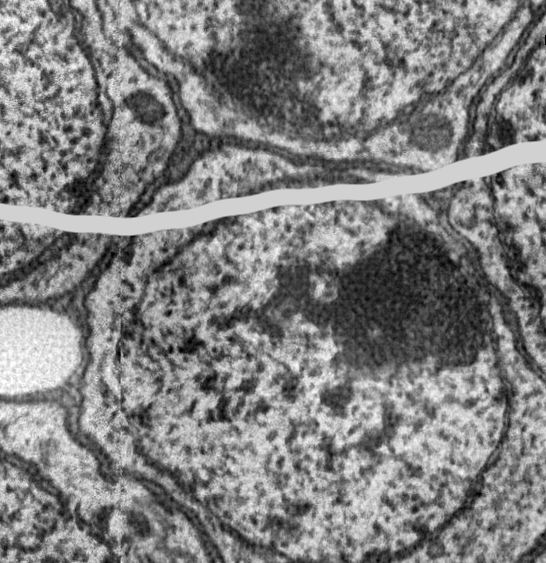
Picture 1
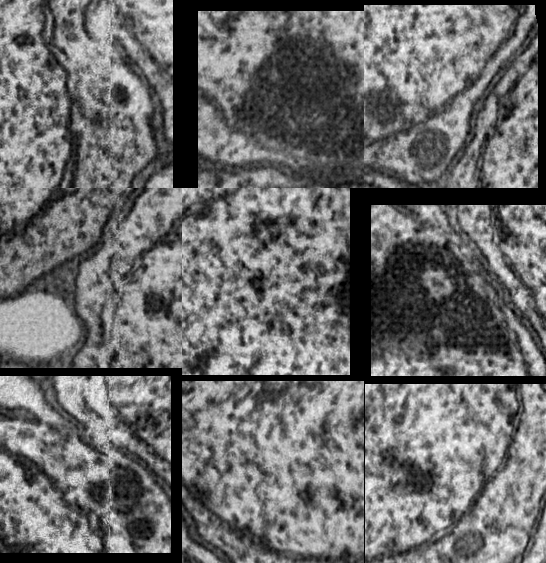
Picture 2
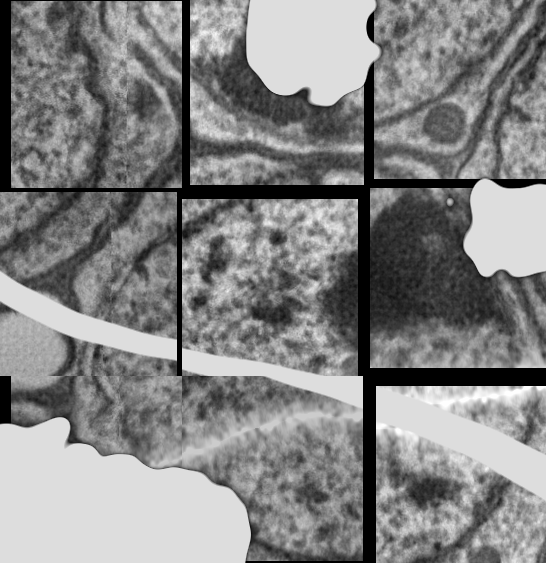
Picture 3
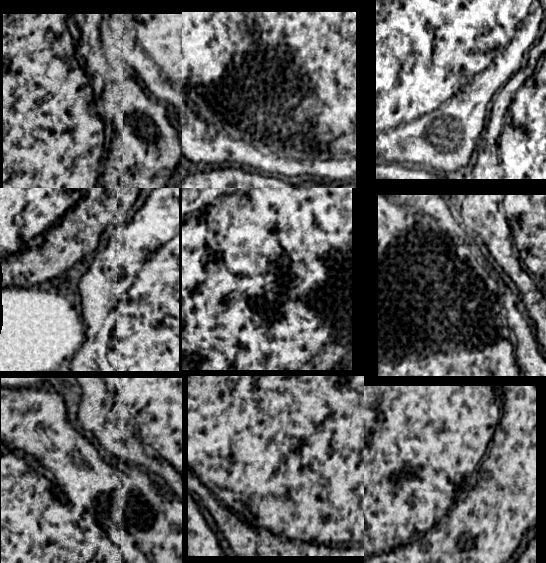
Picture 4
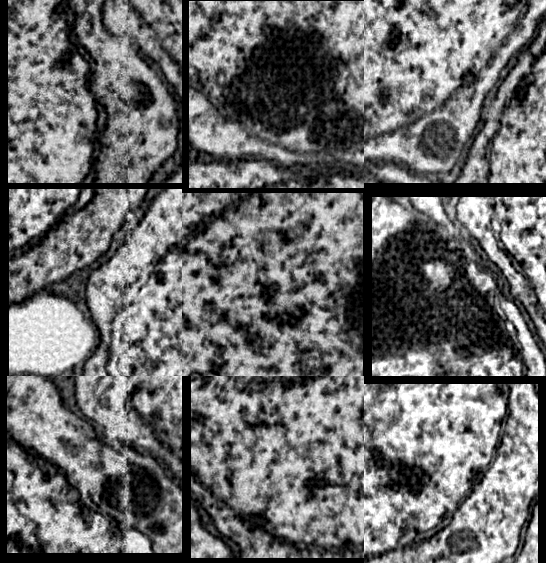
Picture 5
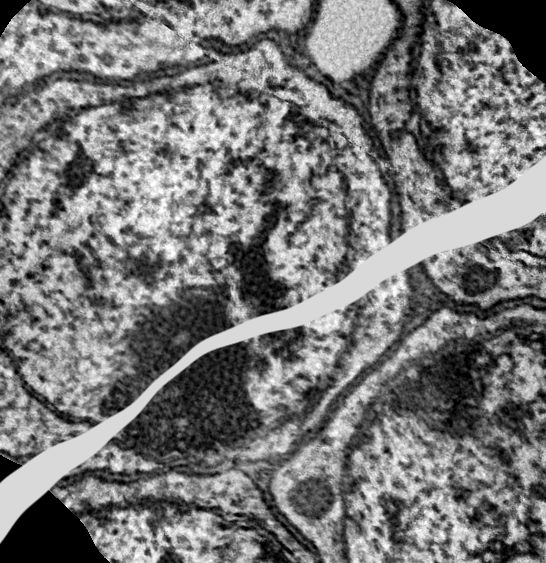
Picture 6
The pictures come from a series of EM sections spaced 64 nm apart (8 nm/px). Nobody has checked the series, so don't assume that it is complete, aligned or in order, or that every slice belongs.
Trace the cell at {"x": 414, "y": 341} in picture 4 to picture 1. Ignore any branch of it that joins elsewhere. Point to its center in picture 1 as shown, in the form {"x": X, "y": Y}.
{"x": 287, "y": 354}

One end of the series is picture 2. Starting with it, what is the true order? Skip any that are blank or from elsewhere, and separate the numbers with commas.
2, 5, 3, 4, 1, 6

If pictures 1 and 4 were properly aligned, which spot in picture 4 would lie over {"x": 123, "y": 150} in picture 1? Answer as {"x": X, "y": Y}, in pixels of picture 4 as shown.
{"x": 126, "y": 172}

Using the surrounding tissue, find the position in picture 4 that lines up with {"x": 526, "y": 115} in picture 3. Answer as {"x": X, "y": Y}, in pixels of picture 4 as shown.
{"x": 529, "y": 128}

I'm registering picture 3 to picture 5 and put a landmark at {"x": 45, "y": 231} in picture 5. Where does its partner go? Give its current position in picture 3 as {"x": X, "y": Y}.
{"x": 28, "y": 224}

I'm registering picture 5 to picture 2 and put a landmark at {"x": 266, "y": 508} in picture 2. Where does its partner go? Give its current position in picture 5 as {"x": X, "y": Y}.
{"x": 274, "y": 497}

